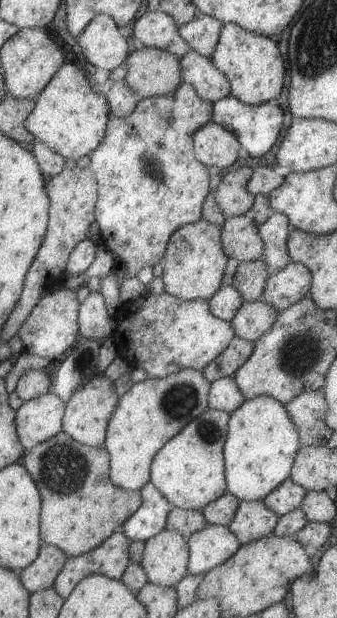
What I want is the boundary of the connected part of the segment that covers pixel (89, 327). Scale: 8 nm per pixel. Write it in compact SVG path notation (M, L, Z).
M99 291L91 292L79 304L77 323L79 338L103 341L113 333L116 324L113 317L107 315L104 297Z

